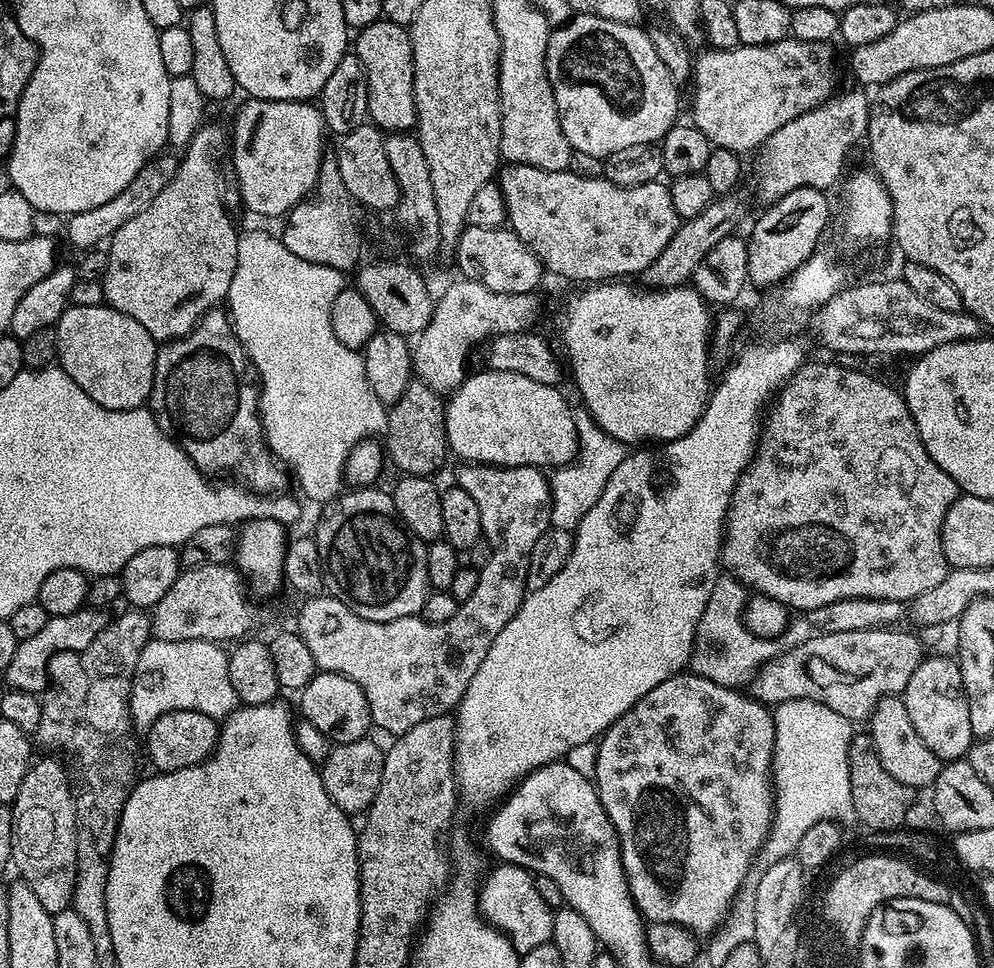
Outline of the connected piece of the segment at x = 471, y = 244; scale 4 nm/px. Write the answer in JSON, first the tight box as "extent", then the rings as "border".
{"extent":[454,226,546,294],"border":[[[469,226],[461,234],[454,249],[456,264],[463,275],[474,282],[482,282],[482,286],[490,286],[490,290],[498,290],[498,294],[535,293],[540,279],[546,276],[543,262],[514,234],[511,228],[483,229],[480,226]]]}

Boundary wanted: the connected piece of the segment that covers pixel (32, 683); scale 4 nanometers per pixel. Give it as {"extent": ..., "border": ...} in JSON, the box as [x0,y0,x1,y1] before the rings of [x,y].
{"extent":[2,606,109,693],"border":[[[85,606],[74,614],[62,614],[61,616],[49,616],[46,627],[38,634],[33,634],[20,642],[18,650],[14,650],[14,658],[10,666],[2,670],[5,685],[8,688],[17,688],[27,692],[43,693],[49,687],[48,663],[54,658],[56,652],[81,652],[102,634],[107,626],[109,617],[99,608]]]}

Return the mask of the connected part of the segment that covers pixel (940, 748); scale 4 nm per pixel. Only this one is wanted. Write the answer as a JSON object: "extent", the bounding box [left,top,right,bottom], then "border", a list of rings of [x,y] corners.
{"extent":[902,655,974,761],"border":[[[925,655],[918,670],[910,674],[910,682],[904,687],[902,699],[910,714],[910,722],[914,722],[914,730],[918,730],[918,738],[922,738],[922,742],[926,742],[926,746],[930,746],[934,754],[938,754],[940,761],[967,757],[974,737],[966,690],[963,688],[962,670],[952,656]]]}

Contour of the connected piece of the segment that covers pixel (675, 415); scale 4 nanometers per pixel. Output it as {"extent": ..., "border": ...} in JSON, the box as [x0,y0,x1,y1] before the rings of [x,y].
{"extent":[564,282,714,446],"border":[[[592,282],[581,288],[584,289],[582,289],[581,292],[574,293],[564,304],[564,352],[568,355],[568,364],[566,360],[566,368],[567,371],[568,368],[572,371],[572,380],[576,383],[577,390],[580,391],[579,403],[590,413],[596,425],[599,426],[603,432],[610,434],[615,440],[620,440],[626,446],[644,446],[649,442],[667,442],[670,440],[677,440],[679,436],[687,434],[687,432],[696,425],[700,415],[704,413],[704,407],[707,406],[708,397],[710,395],[710,382],[708,384],[708,344],[710,348],[710,341],[714,336],[714,312],[708,301],[704,300],[702,294],[696,292],[695,288],[691,286],[677,286],[674,288],[649,288],[638,286],[638,288],[635,288],[632,282]]]}

